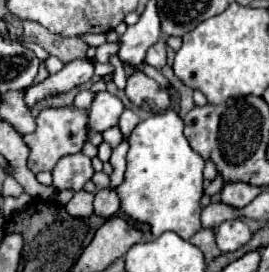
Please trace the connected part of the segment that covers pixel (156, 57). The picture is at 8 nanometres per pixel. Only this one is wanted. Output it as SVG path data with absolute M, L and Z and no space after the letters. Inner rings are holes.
M160 39L156 45L152 45L148 49L146 63L152 65L152 67L156 67L156 69L162 69L166 65L166 43L164 43L164 39Z

